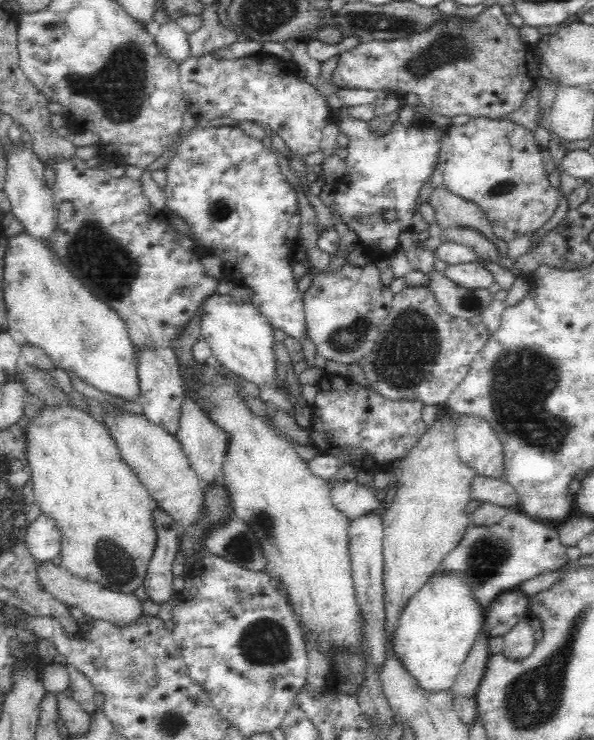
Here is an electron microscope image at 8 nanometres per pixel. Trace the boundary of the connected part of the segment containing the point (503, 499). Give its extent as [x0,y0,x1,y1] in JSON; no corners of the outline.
[470,474,518,507]

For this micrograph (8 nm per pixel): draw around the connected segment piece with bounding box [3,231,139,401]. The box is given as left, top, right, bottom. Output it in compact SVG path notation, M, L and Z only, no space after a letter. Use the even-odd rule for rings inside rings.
M25 231L9 238L3 268L9 330L22 332L26 342L42 348L56 367L73 372L88 385L136 400L139 357L126 324L114 310L90 293L52 250Z

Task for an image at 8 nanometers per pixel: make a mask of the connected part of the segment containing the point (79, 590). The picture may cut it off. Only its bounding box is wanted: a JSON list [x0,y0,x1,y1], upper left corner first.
[37,561,142,627]

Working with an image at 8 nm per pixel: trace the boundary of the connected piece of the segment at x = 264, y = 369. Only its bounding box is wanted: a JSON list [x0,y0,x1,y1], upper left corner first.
[201,294,278,388]

